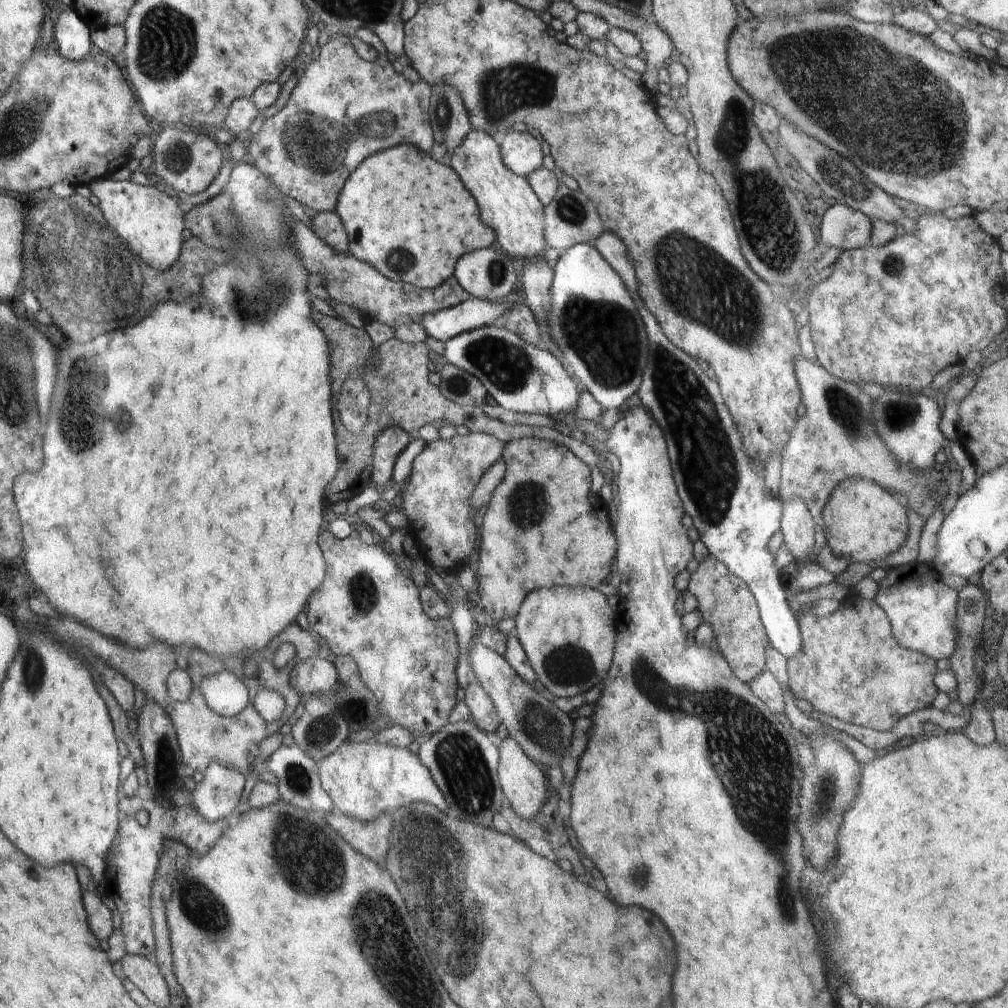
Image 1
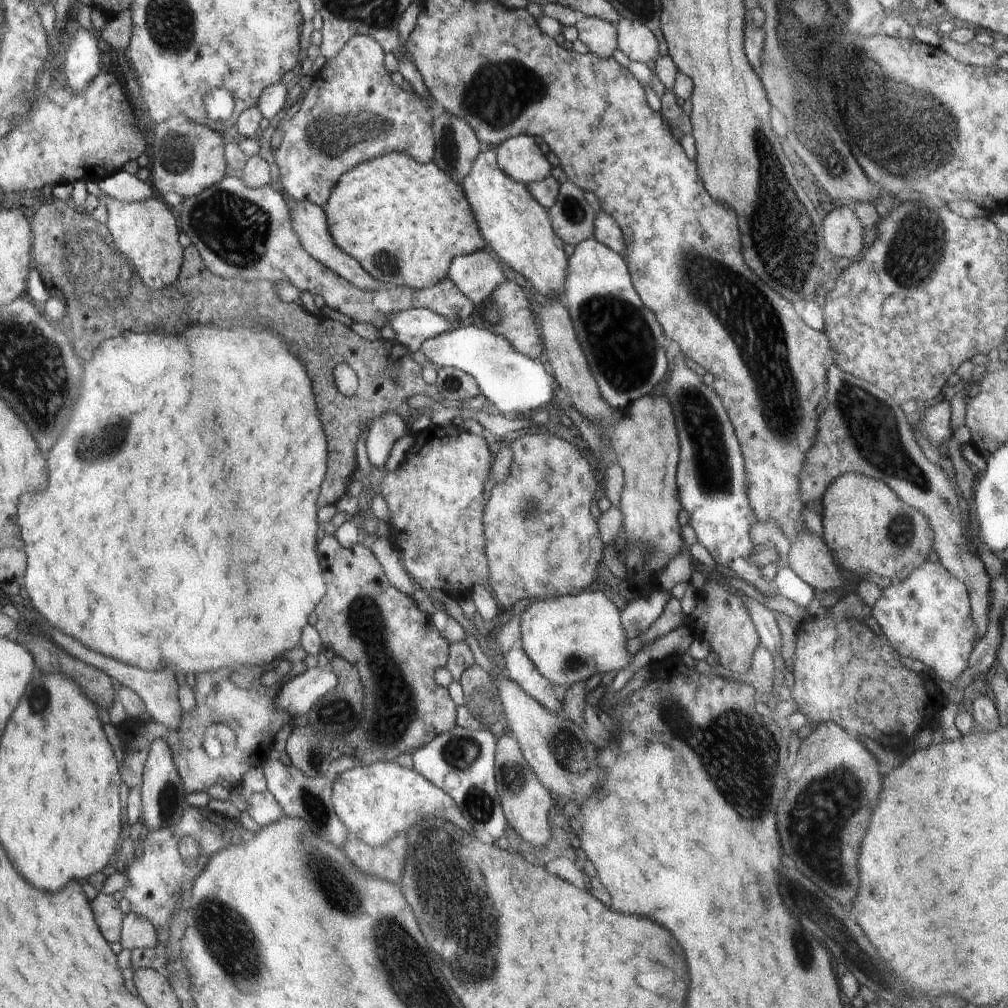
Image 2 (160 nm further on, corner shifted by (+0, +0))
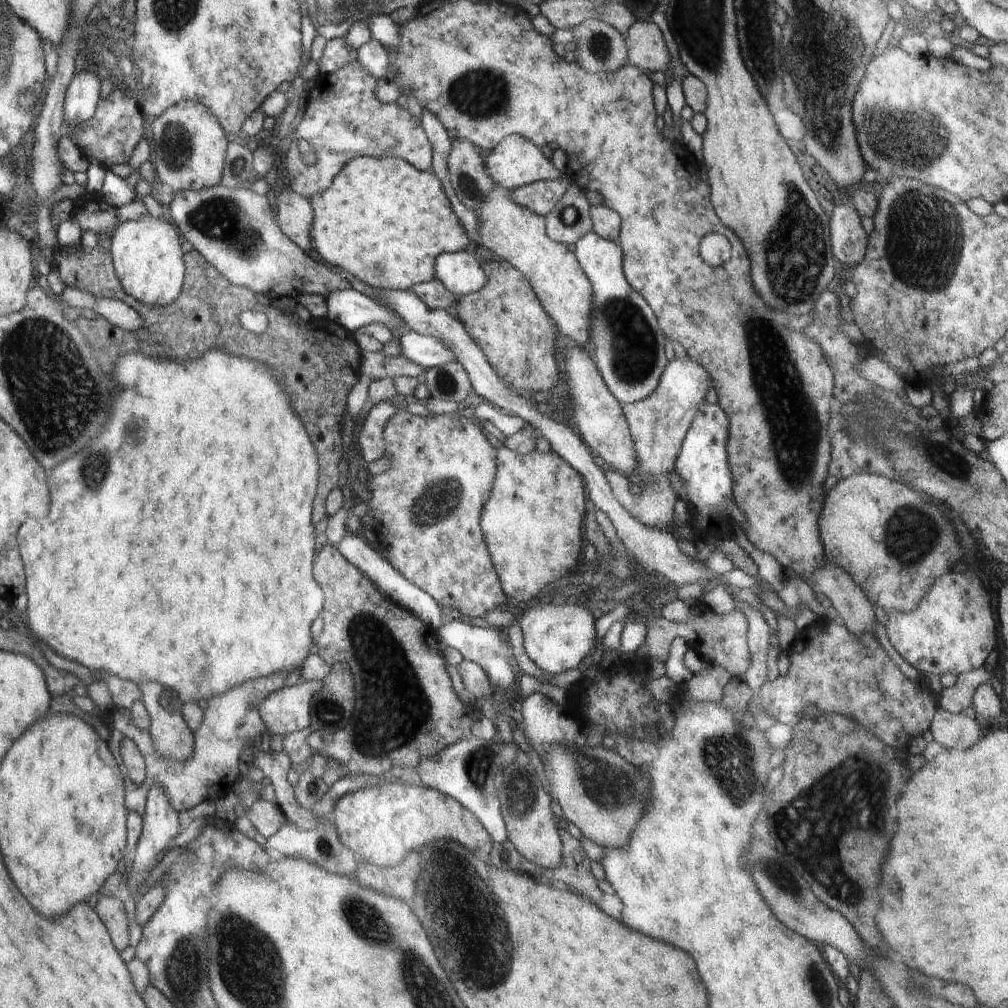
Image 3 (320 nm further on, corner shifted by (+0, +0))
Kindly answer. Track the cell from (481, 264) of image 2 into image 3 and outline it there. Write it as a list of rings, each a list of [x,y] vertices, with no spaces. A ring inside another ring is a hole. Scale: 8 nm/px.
[[[467,251],[440,254],[434,274],[456,298],[481,289],[487,281],[480,262]]]

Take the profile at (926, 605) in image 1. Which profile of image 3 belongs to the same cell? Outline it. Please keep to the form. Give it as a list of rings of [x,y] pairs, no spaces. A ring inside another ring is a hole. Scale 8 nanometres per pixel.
[[[958,568],[942,575],[921,598],[913,611],[900,612],[889,609],[886,634],[896,649],[896,652],[925,675],[942,676],[951,672],[958,676],[960,673],[982,669],[992,650],[996,649],[996,622],[990,609],[989,589],[986,589],[979,576],[969,568],[967,571]]]

